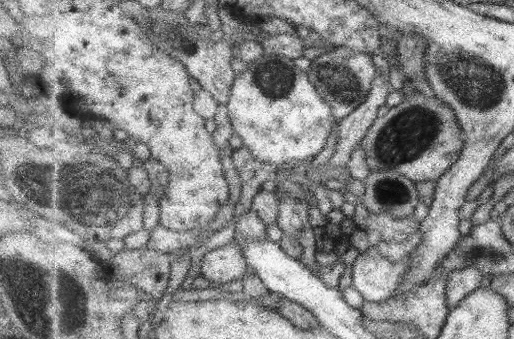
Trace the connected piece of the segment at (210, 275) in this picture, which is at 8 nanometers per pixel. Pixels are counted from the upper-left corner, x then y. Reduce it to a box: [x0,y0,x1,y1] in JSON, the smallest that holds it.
[201,241,249,284]

